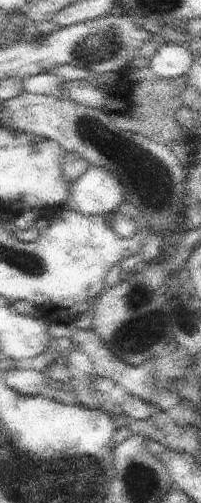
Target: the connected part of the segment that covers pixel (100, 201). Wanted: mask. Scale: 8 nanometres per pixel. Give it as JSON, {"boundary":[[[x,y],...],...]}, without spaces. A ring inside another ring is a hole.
{"boundary":[[[92,165],[73,184],[64,209],[84,215],[110,214],[126,201],[126,189],[120,179],[102,165]]]}

